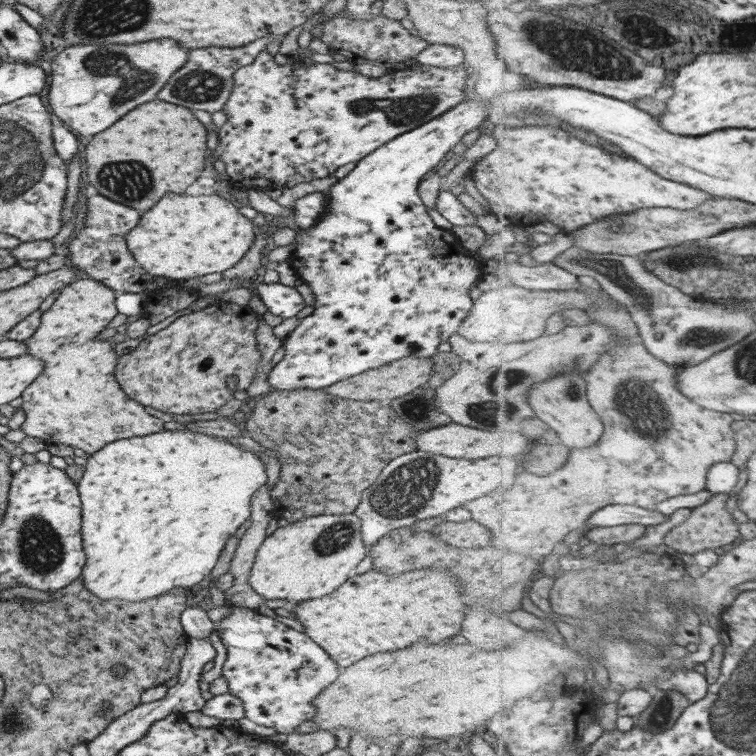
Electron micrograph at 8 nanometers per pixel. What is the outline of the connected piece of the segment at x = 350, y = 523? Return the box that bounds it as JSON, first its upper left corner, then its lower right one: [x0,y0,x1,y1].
[248,513,368,606]

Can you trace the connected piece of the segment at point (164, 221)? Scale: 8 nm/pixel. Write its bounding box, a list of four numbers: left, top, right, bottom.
[126,194,255,283]

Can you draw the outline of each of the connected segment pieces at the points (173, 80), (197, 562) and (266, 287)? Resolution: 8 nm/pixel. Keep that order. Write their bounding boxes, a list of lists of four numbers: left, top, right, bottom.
[[156,35,284,114],[77,430,267,604],[250,283,306,318]]

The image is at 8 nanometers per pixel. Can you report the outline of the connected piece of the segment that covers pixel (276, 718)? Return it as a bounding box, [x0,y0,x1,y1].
[215,608,340,733]

